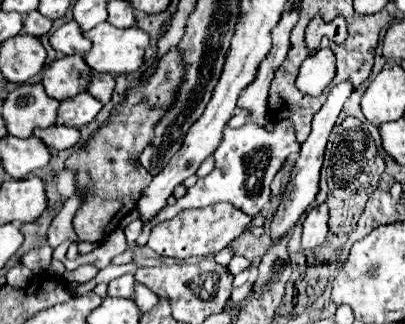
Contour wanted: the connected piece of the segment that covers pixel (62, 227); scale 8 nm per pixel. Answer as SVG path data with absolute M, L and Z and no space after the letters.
M74 195L64 203L62 211L54 217L54 221L52 221L50 229L48 229L48 245L52 249L57 248L64 241L74 240L75 243L77 242L78 237L74 229L72 229L72 217L74 217L78 207L80 207L80 201Z

